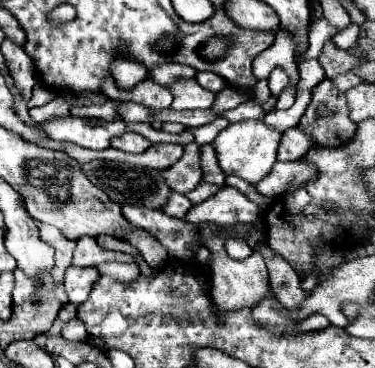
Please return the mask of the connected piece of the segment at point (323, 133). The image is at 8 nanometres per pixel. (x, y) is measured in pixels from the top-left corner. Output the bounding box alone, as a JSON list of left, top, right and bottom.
[300,80,356,146]

